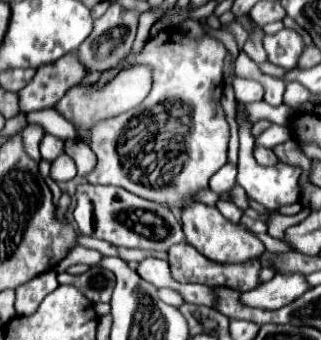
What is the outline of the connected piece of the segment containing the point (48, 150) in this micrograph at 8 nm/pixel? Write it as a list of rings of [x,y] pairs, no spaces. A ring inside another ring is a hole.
[[[45,133],[45,137],[41,139],[41,157],[47,159],[47,161],[53,161],[61,153],[63,153],[63,141]]]

